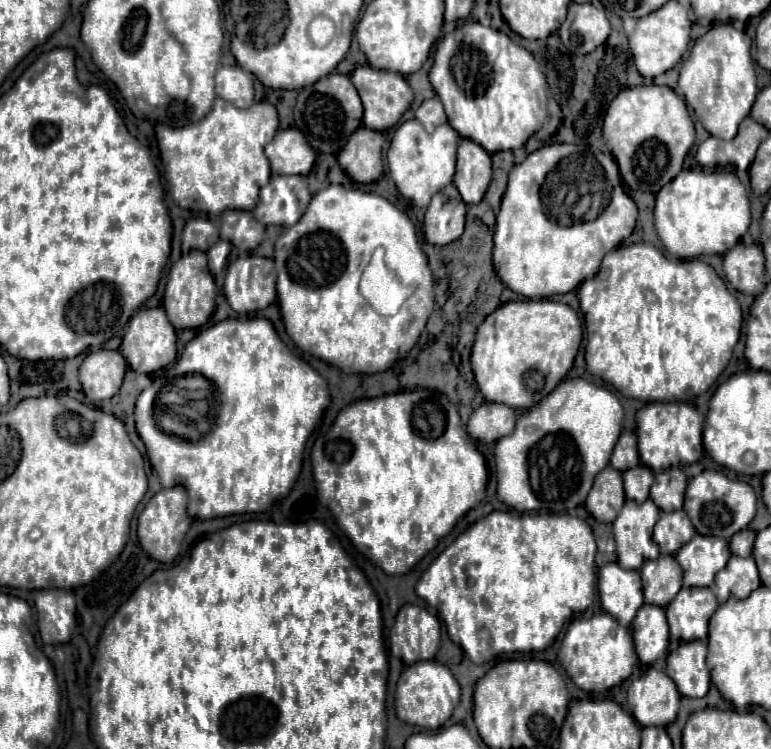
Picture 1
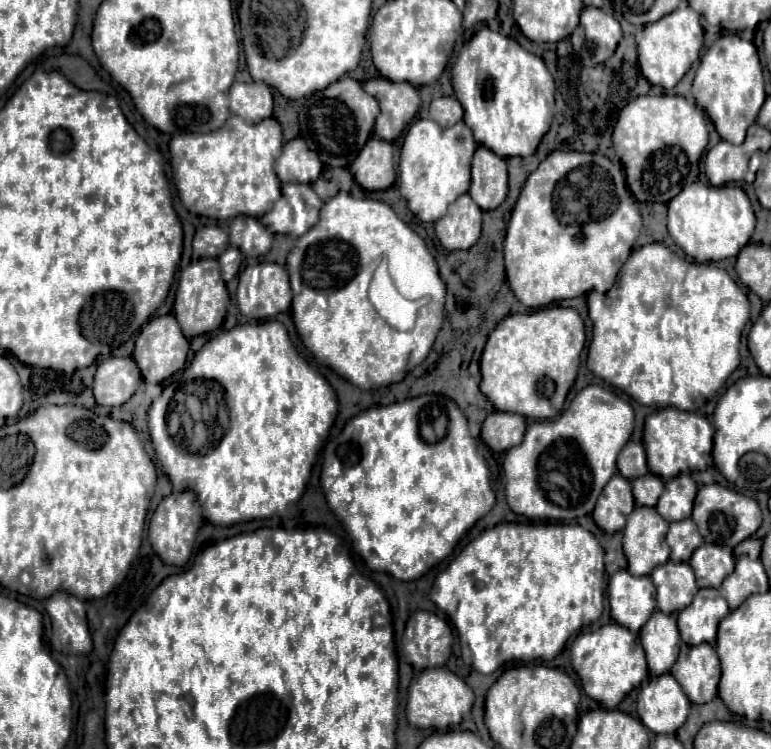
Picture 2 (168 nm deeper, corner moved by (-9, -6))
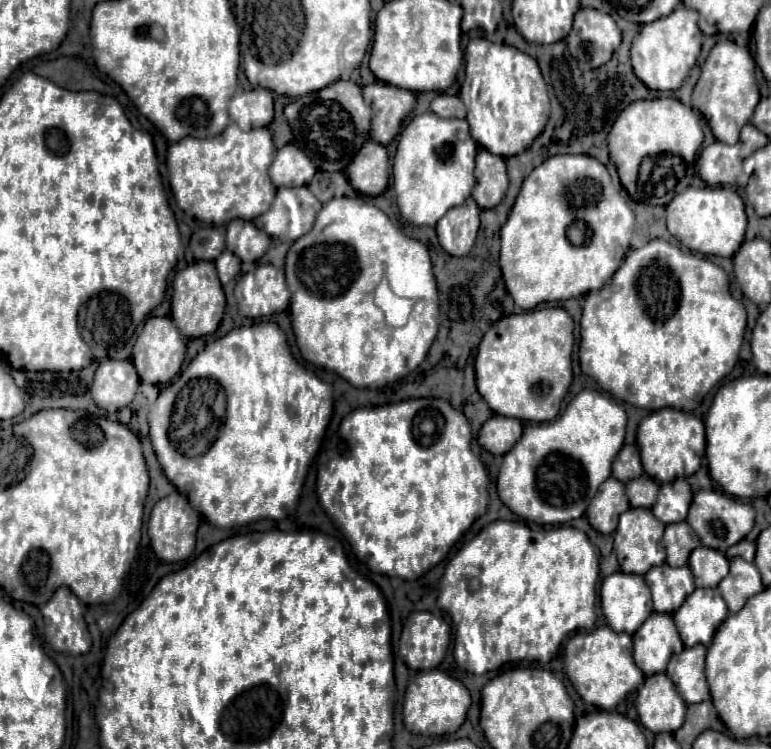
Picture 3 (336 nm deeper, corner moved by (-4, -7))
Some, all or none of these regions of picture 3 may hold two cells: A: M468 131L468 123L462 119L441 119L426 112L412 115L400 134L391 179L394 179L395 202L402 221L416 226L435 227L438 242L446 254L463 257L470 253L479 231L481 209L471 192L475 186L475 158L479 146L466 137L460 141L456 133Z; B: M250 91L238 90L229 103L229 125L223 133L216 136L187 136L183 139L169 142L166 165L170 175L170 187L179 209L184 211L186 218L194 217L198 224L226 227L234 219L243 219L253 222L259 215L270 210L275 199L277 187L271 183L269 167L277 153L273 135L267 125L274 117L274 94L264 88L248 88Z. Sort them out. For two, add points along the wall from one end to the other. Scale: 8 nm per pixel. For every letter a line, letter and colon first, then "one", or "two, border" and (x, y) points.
A: two, border (470, 196), (467, 196), (456, 206), (453, 206), (434, 226)
B: two, border (230, 121), (235, 122), (243, 130), (248, 130), (255, 126), (266, 127)

